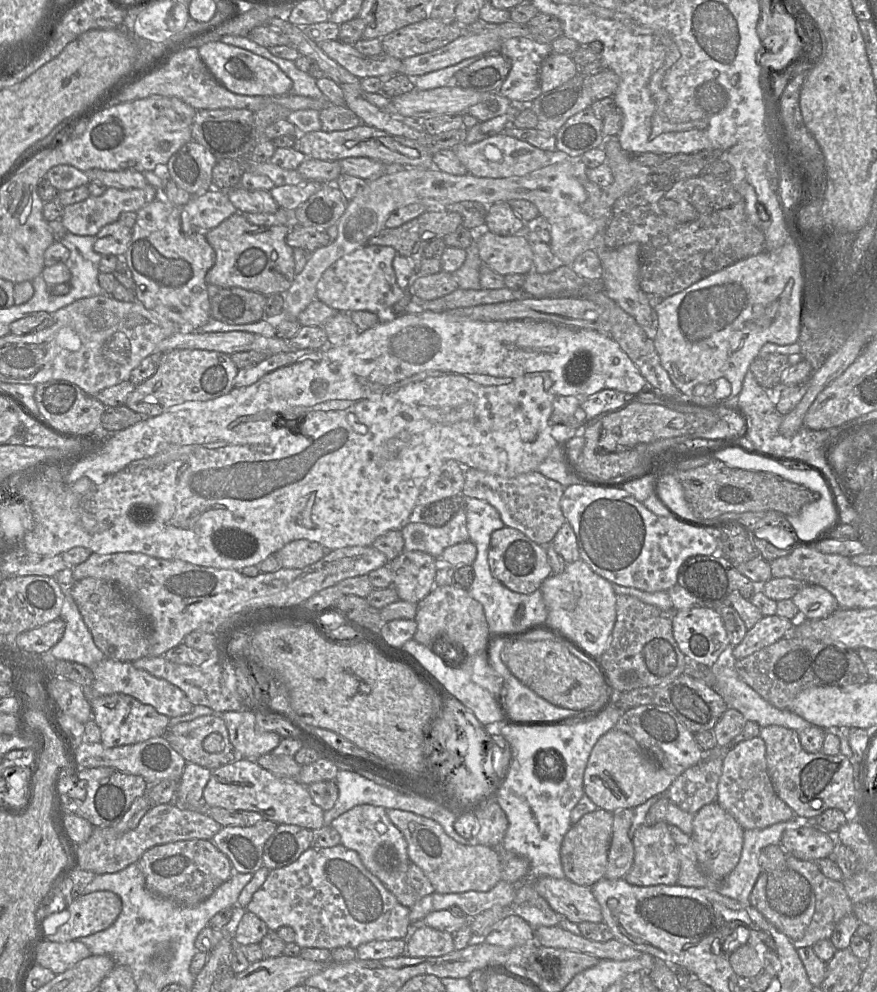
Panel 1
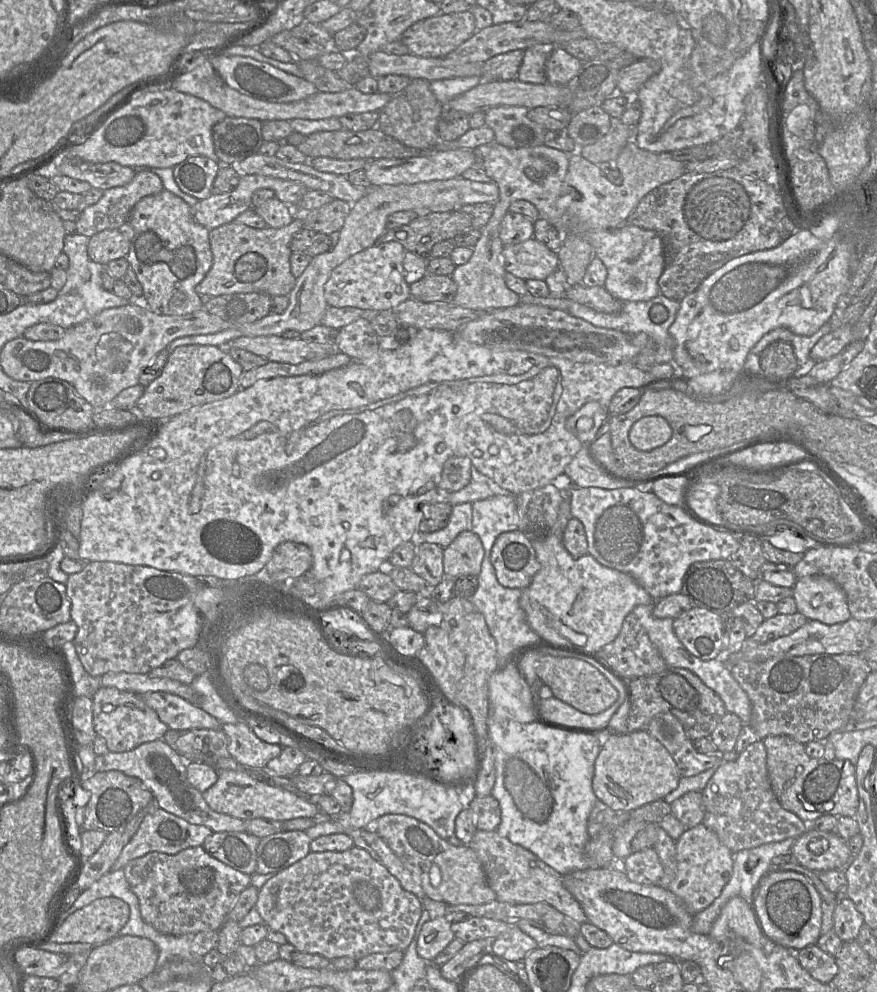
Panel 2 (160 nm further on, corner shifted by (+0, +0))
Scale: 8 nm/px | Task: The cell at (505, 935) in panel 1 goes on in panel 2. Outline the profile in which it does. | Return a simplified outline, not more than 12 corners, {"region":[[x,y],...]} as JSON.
{"region":[[517,924],[490,943],[510,961],[523,961],[537,943]]}

